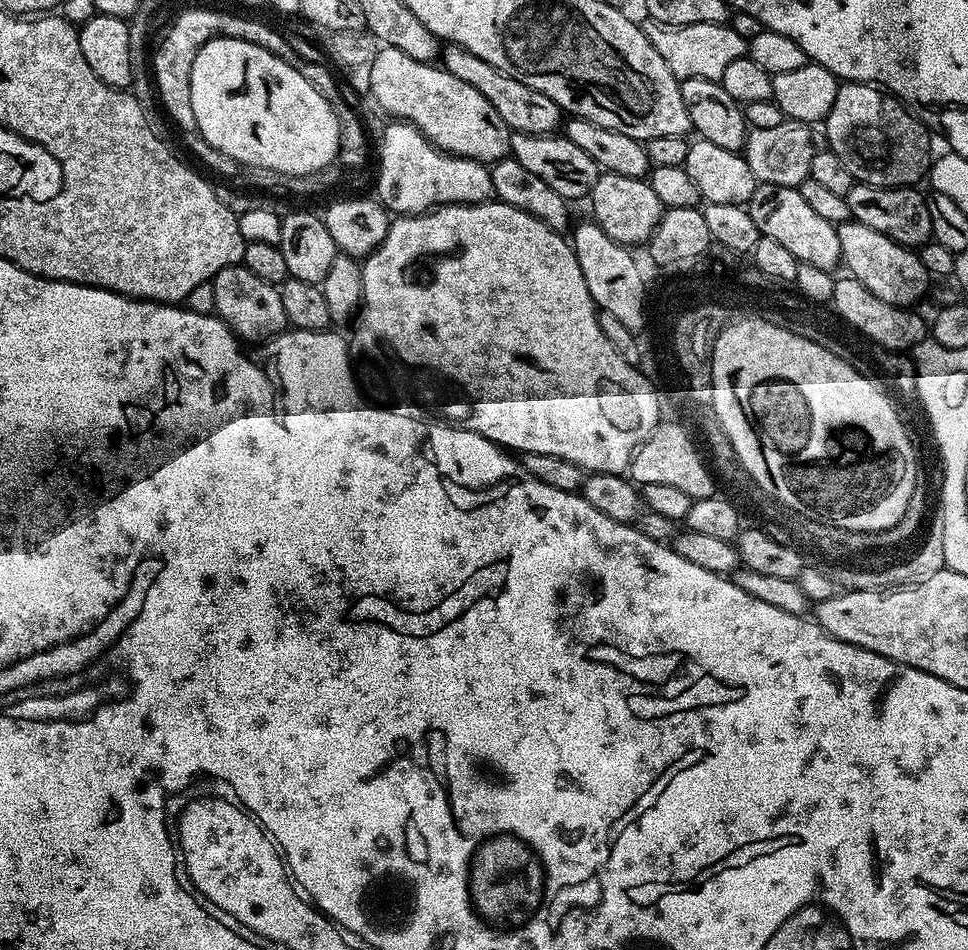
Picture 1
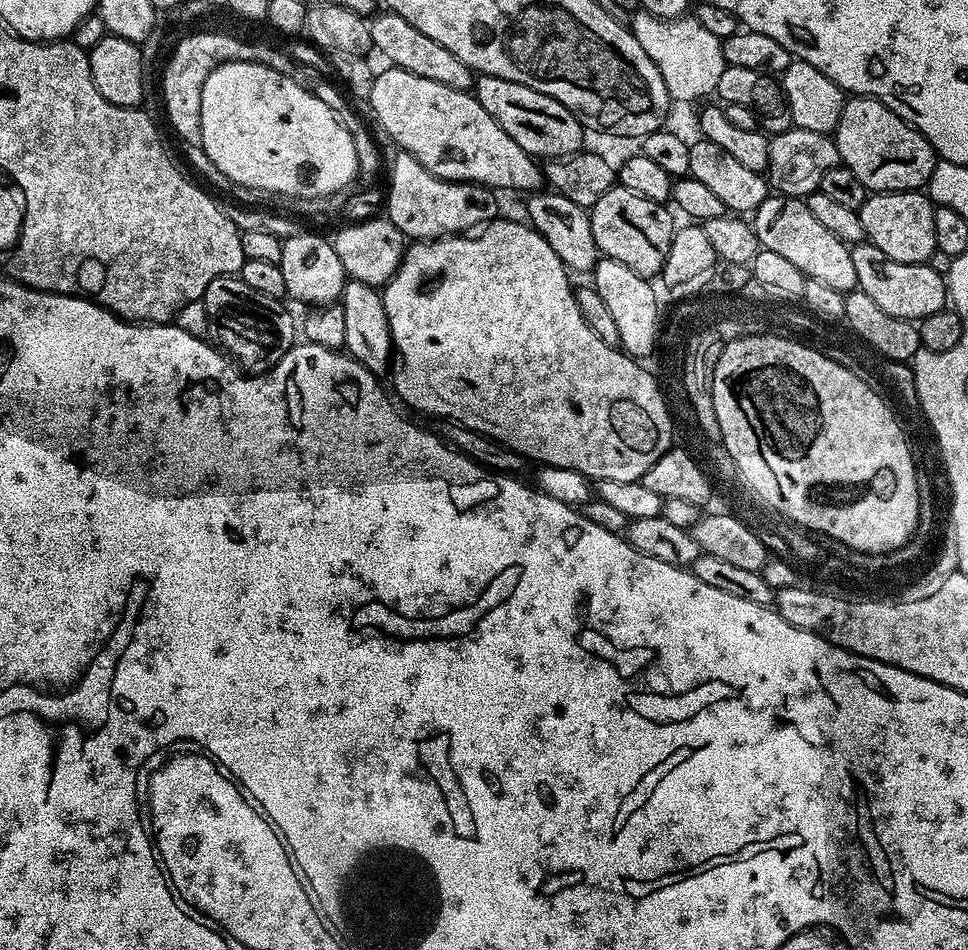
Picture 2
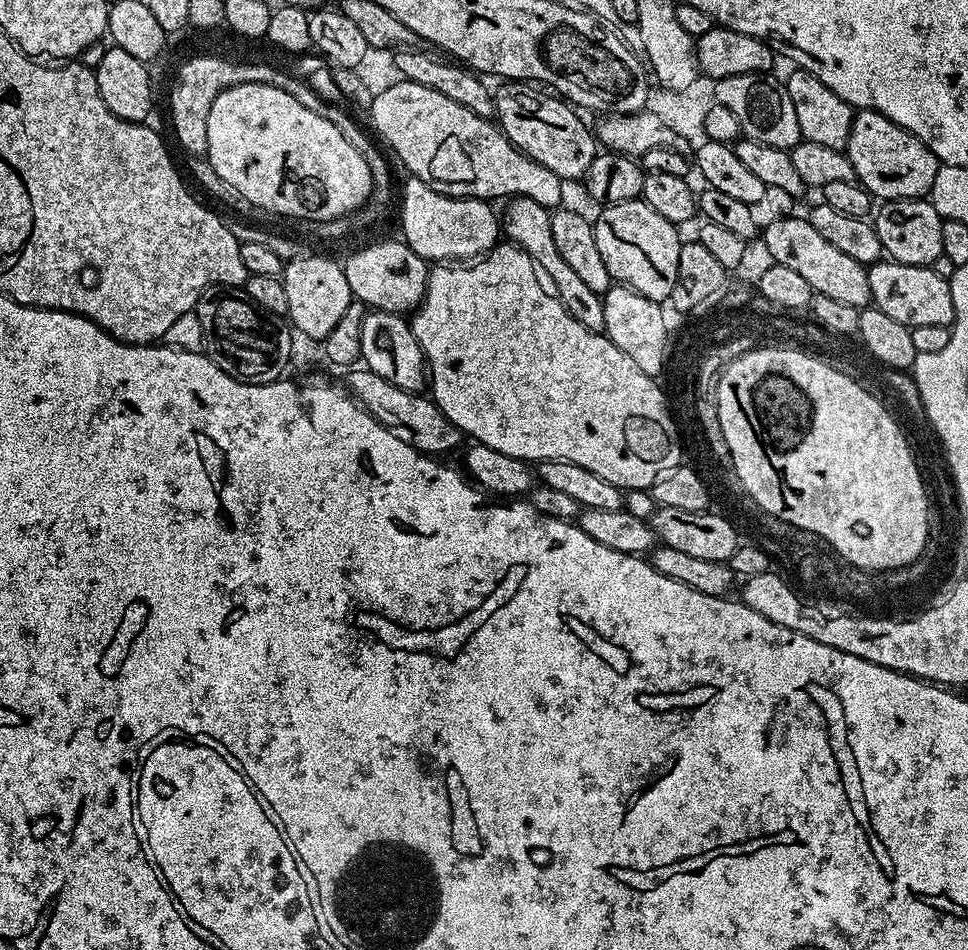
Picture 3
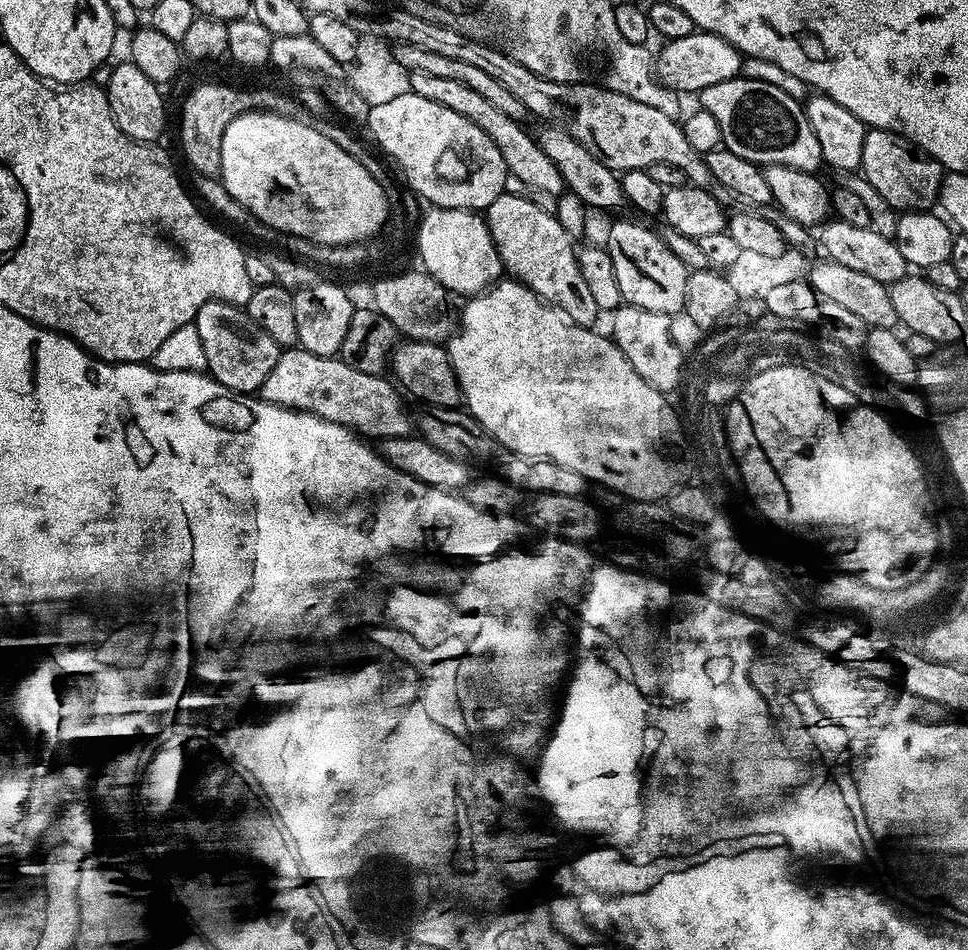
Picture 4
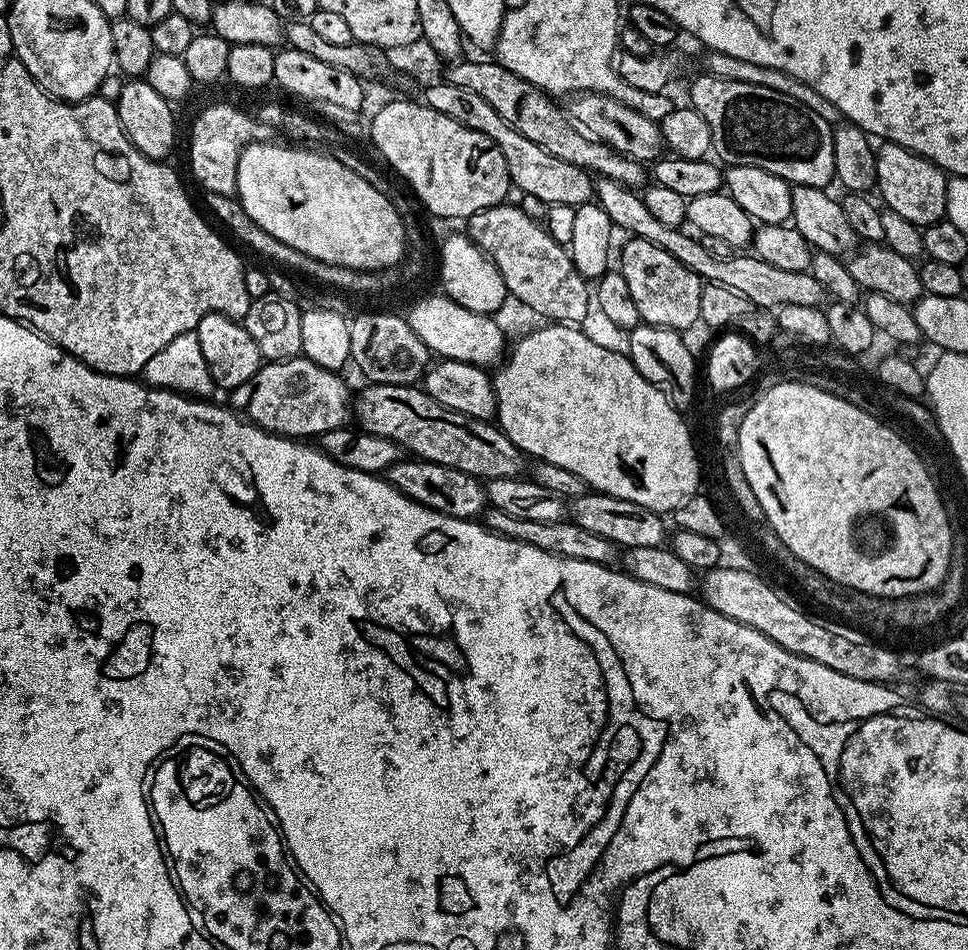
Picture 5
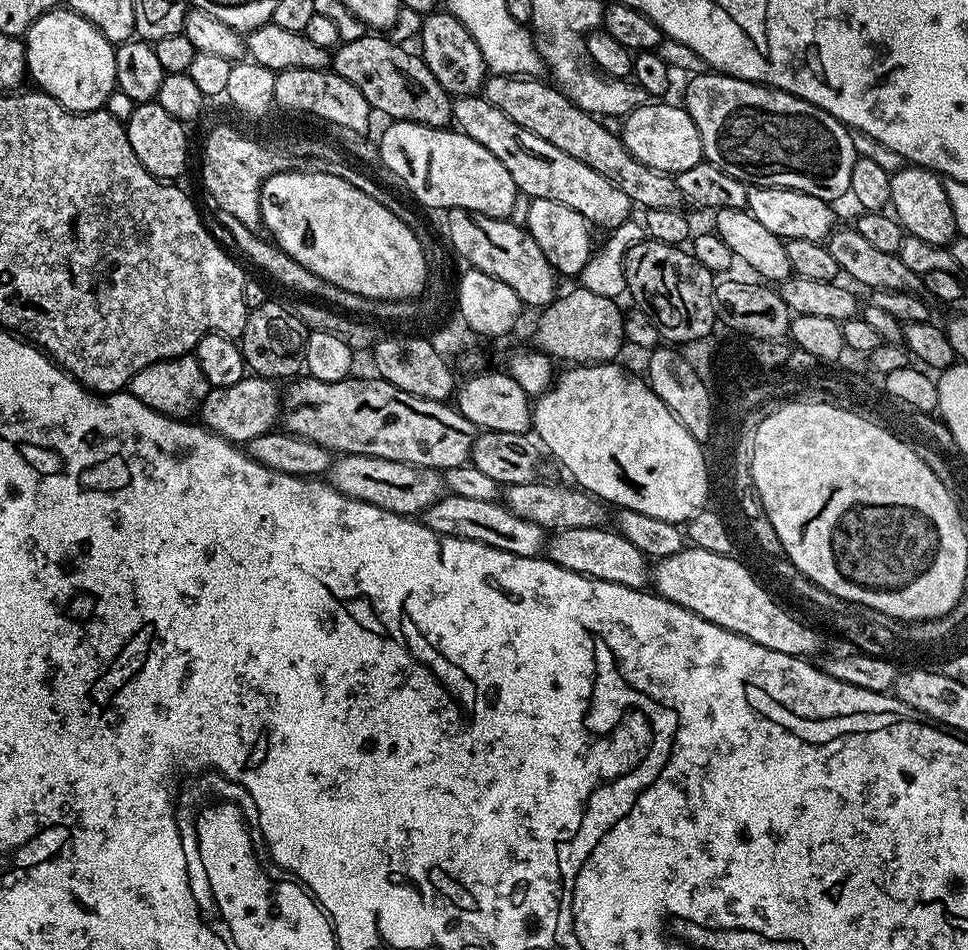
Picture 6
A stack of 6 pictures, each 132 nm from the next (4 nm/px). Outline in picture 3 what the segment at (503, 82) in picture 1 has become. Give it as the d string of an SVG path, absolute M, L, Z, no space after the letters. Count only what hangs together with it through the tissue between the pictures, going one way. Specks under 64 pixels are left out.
M508 82L503 86L505 88L494 96L494 116L508 141L534 162L546 166L546 170L554 170L561 180L583 181L590 170L590 162L594 162L598 155L597 137L592 128L584 125L580 117L583 115L559 95L541 90L531 83Z

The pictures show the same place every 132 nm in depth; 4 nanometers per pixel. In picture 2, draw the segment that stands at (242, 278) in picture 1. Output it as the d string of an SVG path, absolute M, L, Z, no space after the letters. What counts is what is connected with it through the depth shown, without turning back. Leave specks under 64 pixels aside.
M239 275L219 276L206 286L202 297L208 319L207 339L223 350L245 373L264 374L279 362L298 340L298 320L288 313L284 300L266 298L246 286Z

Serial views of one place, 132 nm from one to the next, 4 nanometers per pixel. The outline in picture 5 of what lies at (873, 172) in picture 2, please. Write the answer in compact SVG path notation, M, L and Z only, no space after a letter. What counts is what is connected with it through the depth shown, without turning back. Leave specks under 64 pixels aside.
M885 143L876 154L878 193L891 211L902 214L917 226L937 224L948 210L948 181L944 169L932 161L897 144Z

